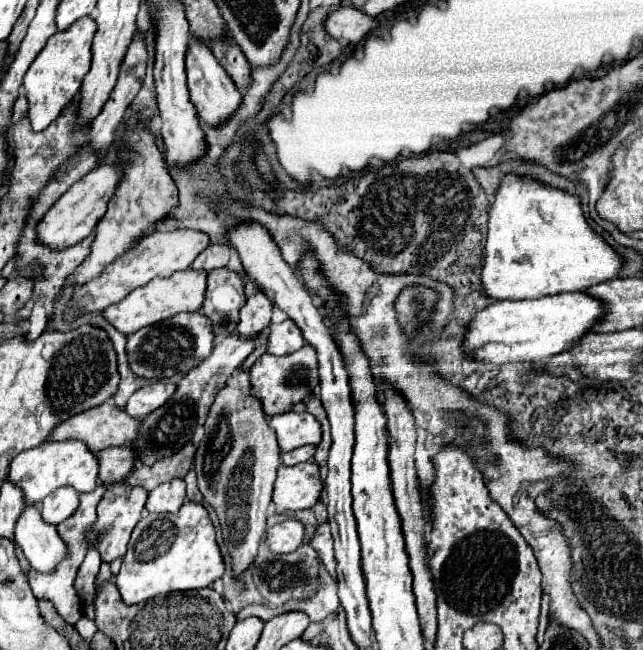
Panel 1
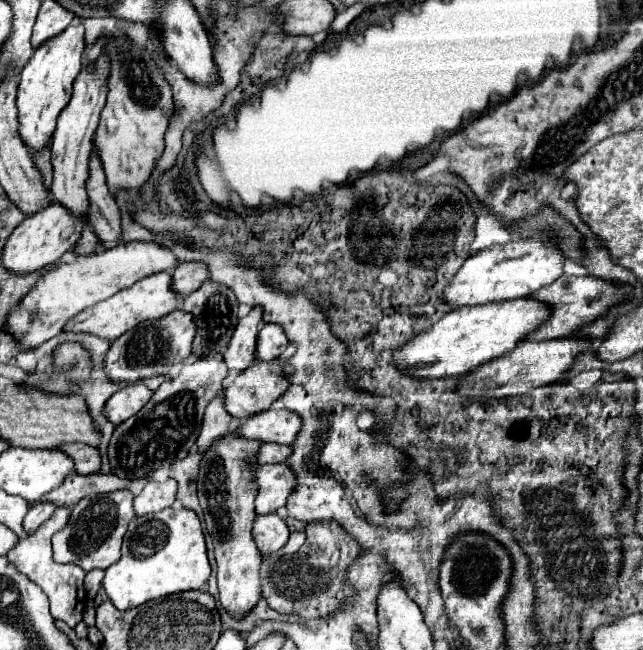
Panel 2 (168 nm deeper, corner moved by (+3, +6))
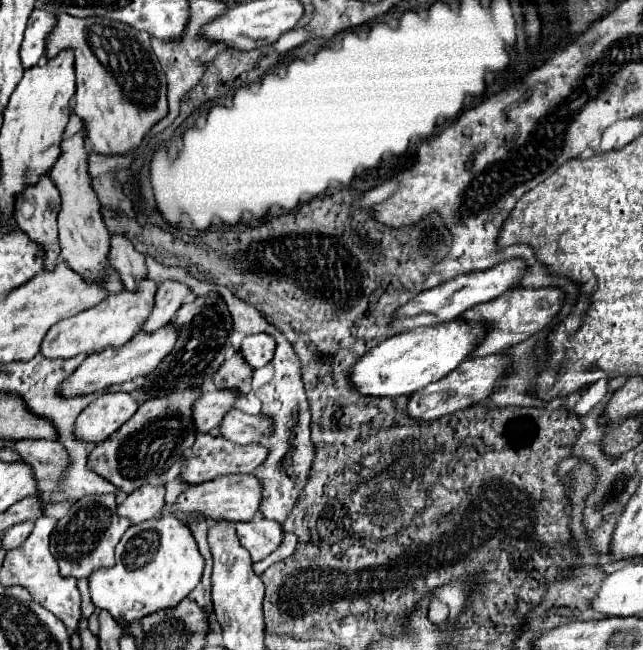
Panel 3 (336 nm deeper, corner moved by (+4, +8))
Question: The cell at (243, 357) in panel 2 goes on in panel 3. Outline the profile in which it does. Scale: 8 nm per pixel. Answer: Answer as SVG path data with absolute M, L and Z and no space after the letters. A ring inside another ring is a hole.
M235 350L233 356L227 358L215 372L213 384L217 388L235 388L241 394L247 394L251 390L251 376L253 376L251 366L243 360L243 354Z

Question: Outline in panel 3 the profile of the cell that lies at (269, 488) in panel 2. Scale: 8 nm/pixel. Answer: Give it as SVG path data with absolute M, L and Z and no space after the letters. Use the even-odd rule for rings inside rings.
M231 474L215 478L211 482L187 486L187 490L175 502L175 516L189 524L191 518L225 518L231 522L247 522L259 514L263 498L263 482L255 474Z

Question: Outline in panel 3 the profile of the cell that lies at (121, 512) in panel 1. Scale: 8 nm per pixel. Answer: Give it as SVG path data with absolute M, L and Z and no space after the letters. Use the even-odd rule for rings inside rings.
M115 494L83 496L69 508L69 512L57 522L55 530L51 532L51 554L57 558L61 574L87 578L99 568L113 566L113 550L129 526L131 522L117 514Z

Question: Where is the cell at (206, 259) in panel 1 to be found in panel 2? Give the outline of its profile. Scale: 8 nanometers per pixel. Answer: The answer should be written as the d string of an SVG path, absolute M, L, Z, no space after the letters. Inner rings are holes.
M188 262L188 264L180 264L180 268L174 270L170 288L180 298L186 298L196 288L200 288L200 284L204 284L204 280L208 280L206 266L200 262Z

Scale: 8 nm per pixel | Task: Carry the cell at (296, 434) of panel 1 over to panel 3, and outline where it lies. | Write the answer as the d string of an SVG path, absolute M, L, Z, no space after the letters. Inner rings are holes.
M231 410L225 414L219 432L223 438L235 444L251 444L265 442L273 434L273 422L265 414L245 414L241 410Z

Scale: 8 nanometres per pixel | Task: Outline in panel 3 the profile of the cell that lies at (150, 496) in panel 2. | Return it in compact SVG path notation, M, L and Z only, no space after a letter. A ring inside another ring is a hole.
M145 484L125 498L125 502L119 506L119 514L129 518L133 524L139 524L159 516L163 506L165 506L165 486Z

